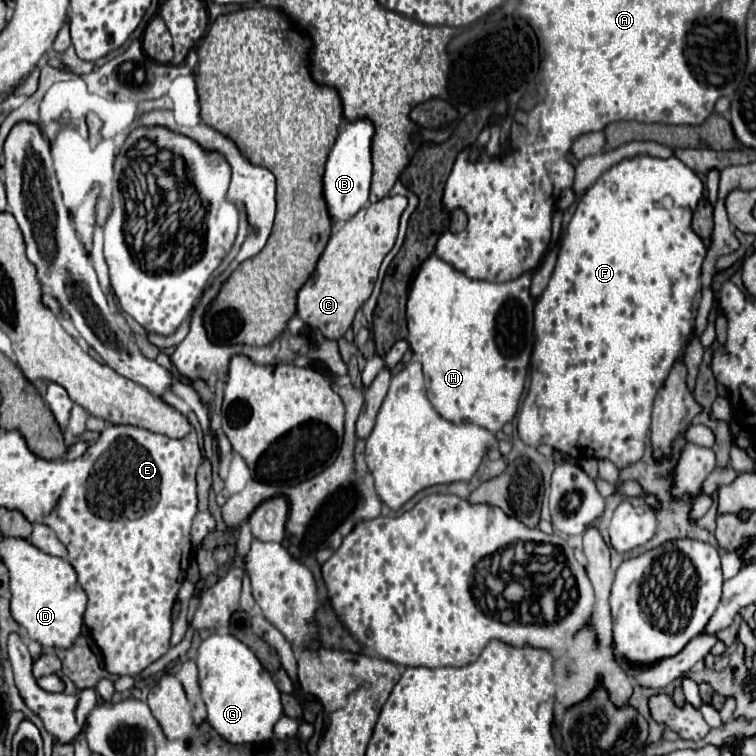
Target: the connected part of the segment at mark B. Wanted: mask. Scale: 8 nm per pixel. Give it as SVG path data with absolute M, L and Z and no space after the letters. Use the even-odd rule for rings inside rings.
M368 118L346 122L336 144L328 154L326 172L324 172L324 198L328 202L328 212L332 222L348 220L368 200L370 176L372 176L372 138L374 138L374 124Z

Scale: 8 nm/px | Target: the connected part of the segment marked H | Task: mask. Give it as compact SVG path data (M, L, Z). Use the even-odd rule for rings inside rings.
M434 254L422 264L408 294L408 342L424 368L428 398L442 418L454 424L472 422L490 432L498 432L506 422L514 420L532 352L534 300L530 296L530 280L535 271L526 272L510 282L494 284L470 280Z

